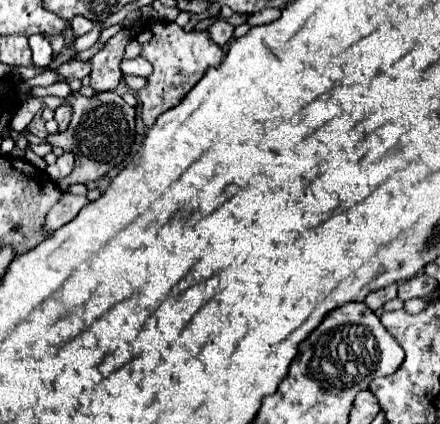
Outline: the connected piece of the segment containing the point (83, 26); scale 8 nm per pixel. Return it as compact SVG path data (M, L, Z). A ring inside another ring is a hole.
M77 16L73 22L71 22L71 36L73 38L79 38L79 36L83 36L83 34L87 34L87 32L91 32L91 28L93 28L93 22L91 20L87 20L87 18L83 18L83 16Z

